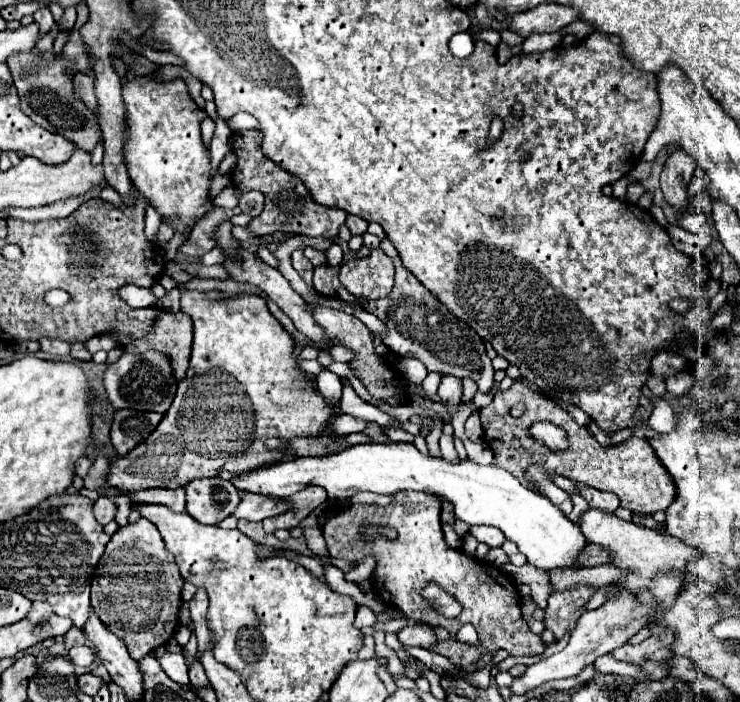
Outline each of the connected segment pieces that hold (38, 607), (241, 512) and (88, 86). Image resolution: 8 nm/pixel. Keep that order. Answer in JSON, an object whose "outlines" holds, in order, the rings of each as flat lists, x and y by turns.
{"outlines":[[[34,602,34,604,32,604,32,610,30,610,30,614,28,614,26,618,32,620,32,622,44,622,44,620,48,620,52,614,54,614,54,612,52,612,52,606,48,604,48,602]],[[244,494,244,500,238,504,234,516,244,520,266,520,278,512,286,512,290,506,286,500,276,500,258,494]],[[77,72,74,75,73,82,76,96,80,96,80,100,90,110,98,110,98,100,96,100,96,94,94,94,94,78]]]}

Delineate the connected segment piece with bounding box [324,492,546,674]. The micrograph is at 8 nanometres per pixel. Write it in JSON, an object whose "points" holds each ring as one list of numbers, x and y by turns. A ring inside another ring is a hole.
{"points":[[396,492,392,494,392,502,384,508,374,504,350,504,338,510,324,524,324,538,332,558,360,562,364,556,372,556,376,560,376,568,372,572,372,590,388,606,394,606,404,616,416,618,430,626,444,626,450,632,450,638,436,646,434,652,446,656,458,670,466,674,474,672,476,662,482,654,500,648,506,650,510,656,536,656,544,652,546,644,542,642,540,634,534,634,520,616,518,586,512,584,512,580,498,568,478,558,470,558,462,550,452,550,446,546,440,526,440,500,436,496,418,492],[362,524,390,526,398,530,398,538,394,542,378,538,368,544,362,540,360,534],[428,582,436,582,450,596,454,596,454,600,460,602,462,612,456,618,440,616,422,598,422,590],[464,624,472,624,476,628,480,646,456,640,456,632]]}

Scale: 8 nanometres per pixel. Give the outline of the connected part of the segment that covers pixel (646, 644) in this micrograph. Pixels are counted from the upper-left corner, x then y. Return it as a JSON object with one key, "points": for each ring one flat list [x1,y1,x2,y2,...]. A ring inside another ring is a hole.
{"points":[[654,626,650,638,646,638,642,644,638,644,638,646,624,644,624,646,616,648,612,652,612,656,616,660,632,662,632,664,646,668,648,680,662,680,664,676,668,676,668,672,658,662,672,658,672,650,668,650,668,640,672,640,672,636,668,636,668,632,664,632,664,628]]}

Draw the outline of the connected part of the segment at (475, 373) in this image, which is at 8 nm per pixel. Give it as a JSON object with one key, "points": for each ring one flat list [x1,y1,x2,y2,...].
{"points":[[386,246,386,254,394,258,396,266,394,288,390,296,362,304,366,312,372,312,386,324,386,334,382,336,382,342,400,358,418,358,428,372,472,378,478,384,480,392,490,392,494,384,494,368,492,360,486,356,486,348,480,336,466,322,448,312,448,308,428,288,424,288,414,274,410,274,402,266,396,250,392,252]]}

